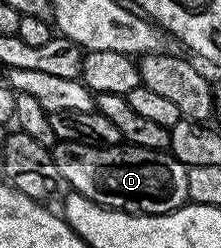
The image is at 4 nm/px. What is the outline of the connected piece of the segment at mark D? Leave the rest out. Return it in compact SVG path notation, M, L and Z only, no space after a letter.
M82 143L53 144L53 160L68 181L70 188L76 194L87 197L104 207L110 207L116 211L129 211L132 215L166 215L189 203L187 193L187 173L189 168L184 167L168 150L155 150L130 145L120 147L92 147Z

